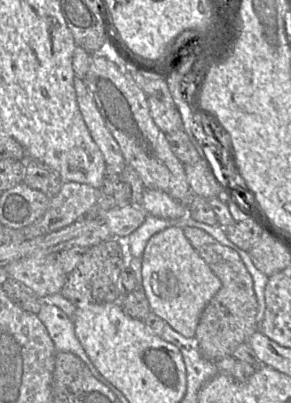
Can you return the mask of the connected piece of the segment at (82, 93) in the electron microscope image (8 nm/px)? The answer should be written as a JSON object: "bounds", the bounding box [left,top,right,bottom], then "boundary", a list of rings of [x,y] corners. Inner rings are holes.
{"bounds":[74,76,126,171],"boundary":[[[75,76],[74,88],[82,117],[92,139],[101,150],[108,168],[111,170],[123,171],[126,166],[126,161],[120,146],[107,128],[97,104],[84,80]]]}

